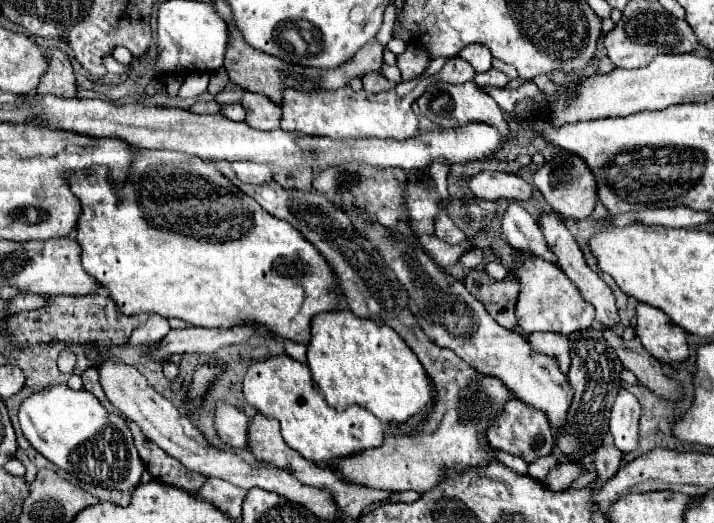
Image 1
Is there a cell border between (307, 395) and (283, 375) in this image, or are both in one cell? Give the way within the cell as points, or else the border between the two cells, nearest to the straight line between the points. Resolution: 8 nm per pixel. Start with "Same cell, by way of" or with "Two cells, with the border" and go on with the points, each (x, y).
Same cell, by way of (300, 378)

